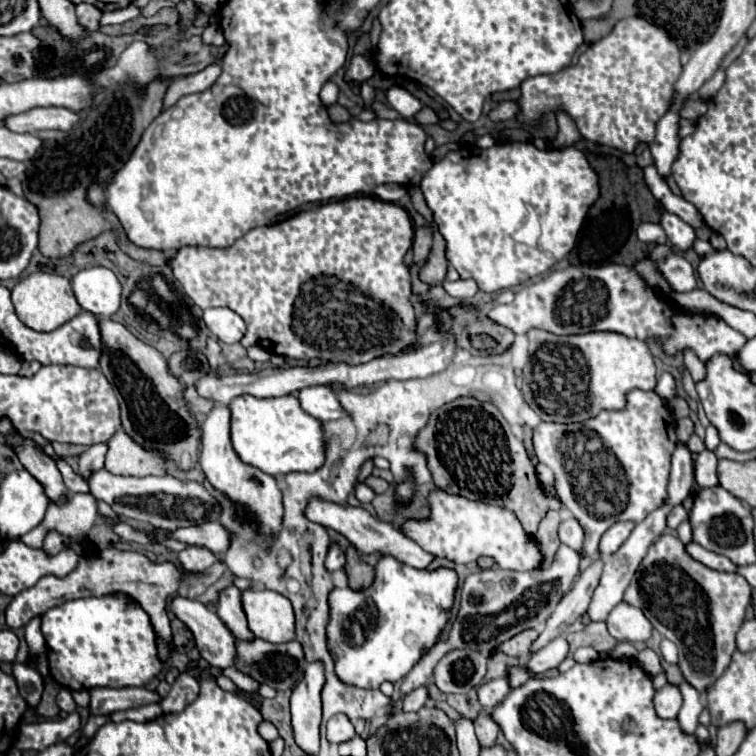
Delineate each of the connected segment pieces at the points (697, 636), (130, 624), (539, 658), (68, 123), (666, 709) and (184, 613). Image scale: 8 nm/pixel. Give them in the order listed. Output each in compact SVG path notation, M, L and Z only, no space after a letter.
M661 535L643 557L631 585L625 589L623 601L641 609L643 615L651 621L651 625L669 641L673 641L679 649L679 671L683 679L699 689L701 693L707 691L727 669L731 663L731 655L735 647L735 635L745 619L745 611L751 603L751 587L749 583L737 573L721 573L713 571L697 561L693 561L687 553L679 537L675 535Z
M127 593L77 599L49 609L41 617L41 631L47 641L49 675L57 685L71 691L93 687L145 687L163 671L151 619L139 604L127 604Z
M561 635L557 639L553 639L549 645L545 645L543 649L539 649L529 661L527 667L531 673L543 673L547 669L559 667L559 663L567 657L569 653L569 643L567 639Z
M39 107L29 109L27 113L17 113L15 117L7 117L3 123L7 129L17 133L37 133L41 129L69 131L73 125L77 125L77 121L79 117L65 107Z
M667 683L665 687L661 687L657 693L655 693L655 711L659 717L663 719L675 719L679 709L681 709L681 703L683 703L683 697L679 693L679 687L673 685L673 683Z
M177 597L171 603L171 609L191 629L199 655L211 667L225 669L233 665L233 657L235 657L233 635L227 629L227 625L217 617L217 613L213 613L199 601L191 601L183 597Z

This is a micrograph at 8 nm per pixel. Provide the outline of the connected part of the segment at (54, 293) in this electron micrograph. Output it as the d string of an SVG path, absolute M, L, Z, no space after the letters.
M33 273L33 275L21 279L11 291L11 301L13 301L19 321L23 321L23 325L27 325L29 329L35 329L39 333L55 331L57 327L61 327L63 323L67 323L71 317L75 317L81 311L75 295L71 291L69 279L55 275L55 273Z

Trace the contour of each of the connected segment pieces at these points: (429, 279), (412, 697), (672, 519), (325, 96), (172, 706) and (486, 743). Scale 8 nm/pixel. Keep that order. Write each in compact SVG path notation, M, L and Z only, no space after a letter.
M433 249L427 257L427 261L423 263L423 267L419 269L419 279L423 283L429 285L437 285L445 279L447 273L447 259L445 259L445 251L443 249Z
M421 685L417 689L413 689L405 701L403 701L403 711L419 711L423 705L429 703L429 689L427 685Z
M677 505L677 507L667 515L667 527L675 529L683 519L687 519L687 511L683 509L683 505Z
M327 81L321 89L321 101L323 105L333 105L337 103L337 97L339 97L339 85L333 83L333 81Z
M181 673L173 687L171 693L161 701L161 709L163 713L175 713L175 711L183 711L189 703L193 703L199 697L199 683L195 677Z
M483 709L473 723L475 723L475 735L477 735L477 739L479 739L479 745L481 745L481 747L491 747L491 745L495 745L499 727L497 727L497 725L493 723L493 719L489 717L489 711Z

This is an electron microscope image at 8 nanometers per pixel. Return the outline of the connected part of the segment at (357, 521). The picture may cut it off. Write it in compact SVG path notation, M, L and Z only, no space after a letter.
M311 499L307 505L307 517L315 523L323 523L329 529L335 529L339 533L343 533L351 545L355 545L355 549L361 555L371 555L371 553L379 553L379 555L391 555L397 561L415 567L415 569L427 569L433 563L433 555L423 551L415 541L411 541L409 537L405 537L401 531L397 531L393 525L379 521L377 517L369 515L365 509L361 507L341 507L335 503L327 503L321 499Z

